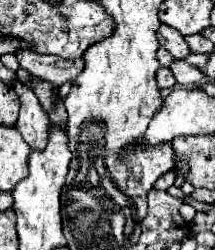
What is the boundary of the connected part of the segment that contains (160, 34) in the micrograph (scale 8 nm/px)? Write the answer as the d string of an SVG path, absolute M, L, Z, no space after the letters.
M159 26L157 30L157 38L159 38L159 44L163 48L167 48L167 52L175 58L175 60L181 60L189 54L189 46L185 44L183 36L177 32L177 30L171 30L171 26Z

